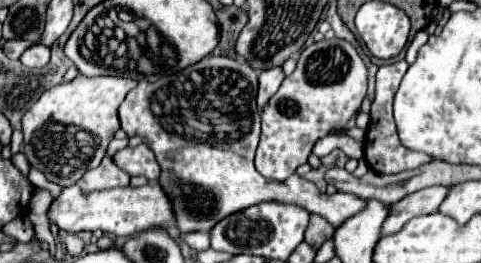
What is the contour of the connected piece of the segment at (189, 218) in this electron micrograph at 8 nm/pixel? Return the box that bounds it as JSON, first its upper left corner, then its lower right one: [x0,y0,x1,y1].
[119,57,367,231]

